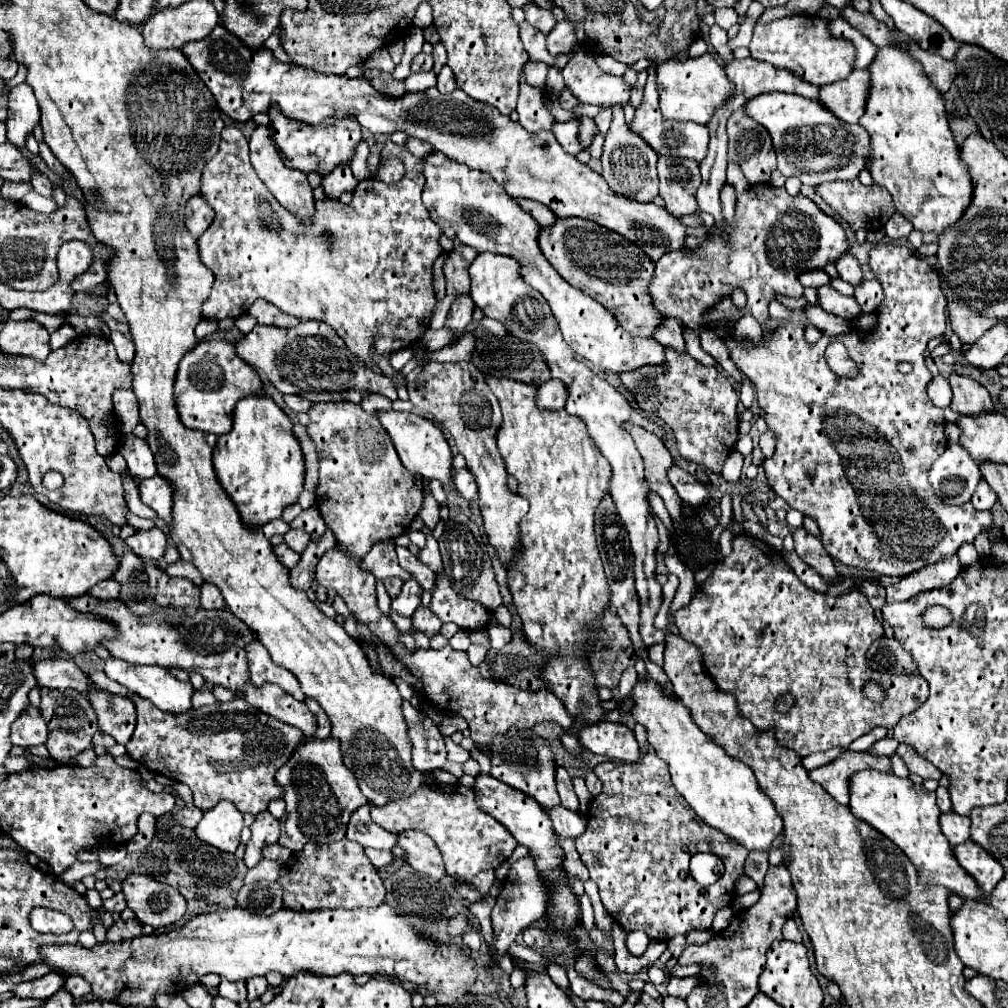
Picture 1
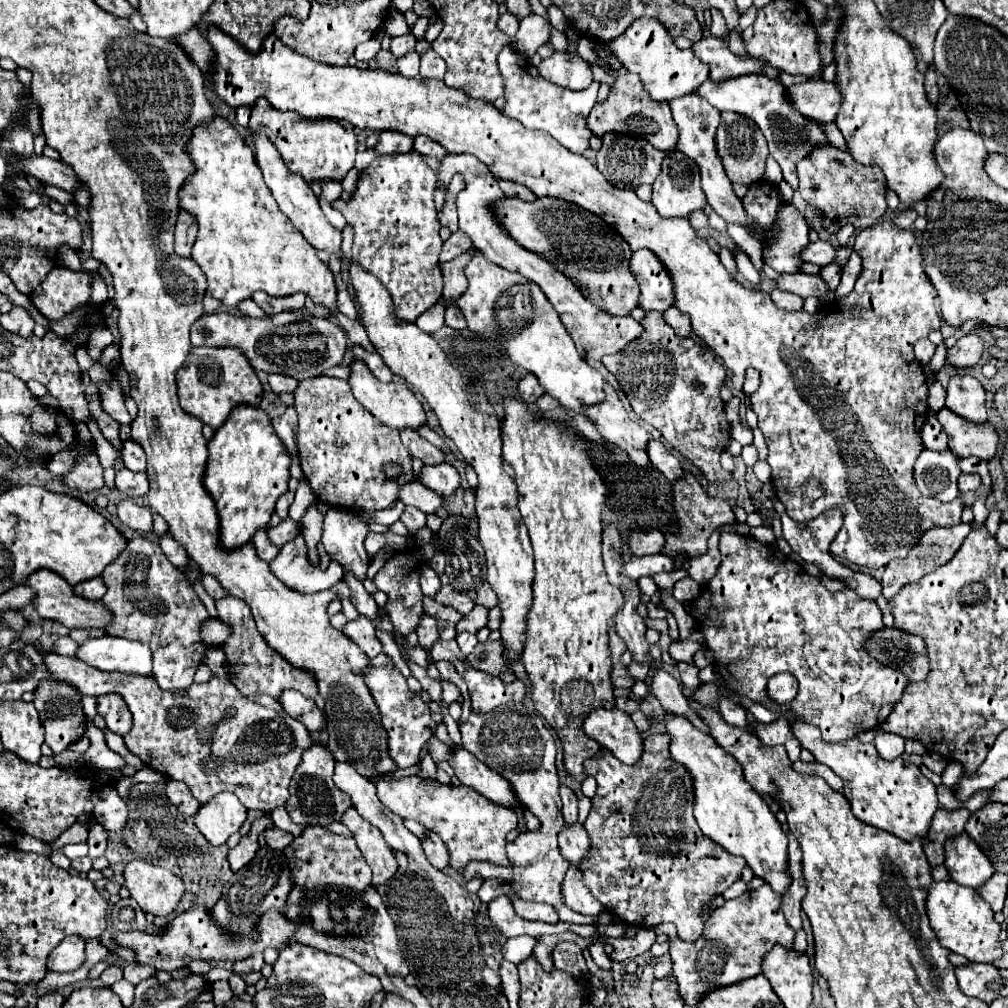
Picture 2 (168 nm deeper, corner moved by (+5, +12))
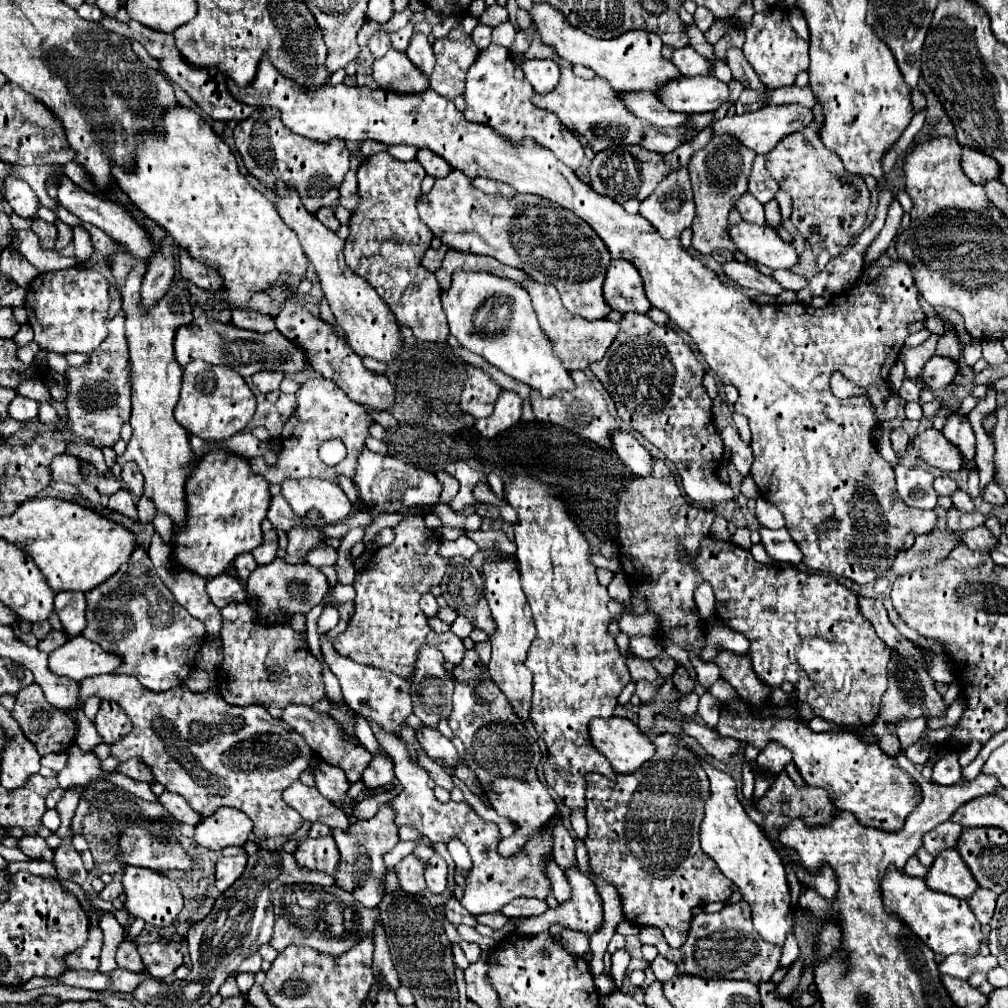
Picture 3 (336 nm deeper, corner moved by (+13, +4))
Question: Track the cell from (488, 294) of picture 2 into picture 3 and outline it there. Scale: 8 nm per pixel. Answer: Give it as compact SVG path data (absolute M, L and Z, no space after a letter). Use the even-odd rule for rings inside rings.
M458 269L452 275L452 287L442 291L442 309L448 317L450 333L460 345L482 355L506 375L528 383L544 397L572 391L572 375L564 369L560 359L556 359L556 353L552 353L552 341L540 331L534 307L520 283L490 273L466 273ZM496 323L500 325L500 331L496 331Z

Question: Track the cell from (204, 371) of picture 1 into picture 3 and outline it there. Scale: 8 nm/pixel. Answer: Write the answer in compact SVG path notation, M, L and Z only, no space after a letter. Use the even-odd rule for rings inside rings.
M188 363L184 367L184 381L178 405L174 409L176 421L192 435L204 441L224 441L240 433L256 411L256 397L248 383L230 371L230 367L220 367L212 363Z

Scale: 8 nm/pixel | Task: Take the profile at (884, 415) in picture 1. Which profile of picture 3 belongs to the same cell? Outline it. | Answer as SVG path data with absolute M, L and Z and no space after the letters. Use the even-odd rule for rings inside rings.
M264 55L264 59L262 59L260 65L258 65L258 71L256 71L254 81L252 81L248 87L238 87L236 83L232 83L232 79L228 79L228 91L232 91L232 97L234 97L234 99L240 99L240 101L246 103L246 105L252 105L252 107L268 107L268 105L270 105L270 107L280 109L280 113L282 113L282 123L284 123L288 129L292 129L294 133L304 135L304 137L308 137L308 139L316 139L316 141L328 141L328 139L332 139L332 137L338 137L338 139L344 139L344 141L348 141L348 139L350 139L350 141L366 141L366 139L372 139L372 141L380 141L380 143L386 143L386 145L406 143L406 145L414 145L414 147L418 147L418 149L420 149L420 147L426 147L426 149L434 151L436 155L440 155L442 159L446 159L448 165L452 165L454 169L462 171L462 173L468 175L470 179L474 179L474 177L486 177L486 179L492 179L492 181L508 183L508 185L512 185L512 187L514 187L518 193L522 193L522 195L524 195L524 193L542 195L544 199L548 199L548 201L552 201L552 203L558 203L558 205L570 209L572 213L576 213L580 219L584 219L584 221L598 233L598 237L606 243L606 247L608 247L608 251L610 251L612 257L622 257L622 259L634 263L634 267L636 267L636 269L640 271L640 275L642 275L644 291L646 291L646 297L650 299L652 307L664 311L664 313L672 319L672 323L674 323L676 327L680 327L682 331L686 331L686 333L692 337L692 341L696 343L700 355L702 355L704 361L710 365L710 369L722 379L724 385L734 385L734 387L738 389L740 397L738 397L738 401L736 401L734 407L736 407L736 413L742 413L742 415L748 417L748 421L750 421L750 431L752 431L750 447L752 447L752 451L754 451L754 463L752 463L750 475L752 475L752 479L756 481L760 495L762 495L766 501L770 501L770 503L784 515L784 519L786 519L786 529L790 531L792 539L794 539L794 541L798 543L798 547L802 549L802 553L804 553L802 563L804 563L806 567L810 567L810 569L814 569L814 571L820 571L820 573L834 575L834 577L852 579L852 581L858 583L858 585L866 585L866 583L870 583L870 581L876 581L876 579L880 579L880 577L886 577L890 565L894 563L894 557L896 557L900 551L910 549L912 543L914 543L914 539L916 539L918 535L930 533L930 531L938 525L938 515L936 515L934 511L912 509L912 507L908 507L908 505L900 499L900 495L896 493L894 469L892 469L892 465L890 465L890 463L878 453L878 449L876 449L874 433L876 433L878 421L876 421L876 407L874 407L874 403L870 403L870 397L868 397L868 395L860 395L860 397L852 397L852 399L836 399L836 397L832 395L832 391L830 391L830 377L832 377L832 373L836 373L836 371L840 371L844 377L852 379L858 387L864 387L864 389L868 389L868 387L872 387L872 385L876 385L876 383L880 383L880 385L884 385L884 387L890 387L890 369L892 369L892 365L896 363L896 359L898 359L898 355L900 355L900 351L902 351L902 347L904 347L906 337L910 335L910 329L908 329L910 323L914 323L914 321L924 321L924 317L926 317L924 311L922 311L922 307L920 307L920 303L918 303L918 291L916 291L916 283L914 283L914 279L912 279L912 271L910 271L908 263L904 263L902 259L892 259L886 251L884 251L878 259L874 259L872 263L868 263L868 261L864 259L864 263L862 263L862 275L856 279L856 283L854 283L850 289L842 291L840 295L832 297L832 299L828 301L828 305L822 307L822 309L814 309L814 307L806 305L806 303L788 303L788 305L768 303L768 305L760 305L760 303L752 301L744 291L740 291L740 289L736 289L736 287L726 287L726 285L720 281L720 277L718 277L712 269L708 269L700 259L692 257L692 255L680 245L678 239L668 239L668 241L662 239L662 237L658 235L658 231L652 227L652 223L648 223L648 219L644 219L644 217L638 215L638 213L636 213L636 215L630 215L630 213L628 213L622 205L618 205L614 199L608 199L608 197L604 197L604 195L596 195L596 193L590 189L590 185L584 183L570 167L566 167L564 163L560 163L560 159L556 159L556 155L554 155L552 151L548 151L548 147L540 147L540 143L536 143L534 139L528 139L528 137L526 137L526 139L520 139L518 143L514 143L512 139L502 137L502 135L498 135L496 131L492 131L492 127L484 127L484 123L466 121L464 115L454 107L452 101L448 101L448 99L436 95L432 89L428 89L428 91L424 91L424 93L394 93L394 91L380 91L380 87L376 87L376 89L370 89L370 87L348 87L348 85L344 85L344 83L342 83L342 85L322 85L322 87L316 87L316 89L306 89L306 87L300 87L298 83L294 83L290 77L280 75L280 71L268 61L268 55ZM830 515L840 521L838 529L832 531L830 535L816 535L814 527L816 527L820 521L824 521L826 517L830 517Z

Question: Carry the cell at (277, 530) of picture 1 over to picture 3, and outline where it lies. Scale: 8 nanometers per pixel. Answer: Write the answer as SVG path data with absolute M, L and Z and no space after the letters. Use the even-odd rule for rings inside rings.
M286 479L284 483L284 495L292 503L292 507L306 509L318 509L324 513L324 519L328 523L342 521L352 511L352 505L346 497L346 493L324 479Z

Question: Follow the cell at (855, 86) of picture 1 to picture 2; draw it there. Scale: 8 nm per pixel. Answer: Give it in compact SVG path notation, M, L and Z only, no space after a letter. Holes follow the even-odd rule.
M808 79L800 85L788 85L786 97L790 105L814 123L834 121L840 109L840 95L836 95L836 83L824 83L822 79Z

